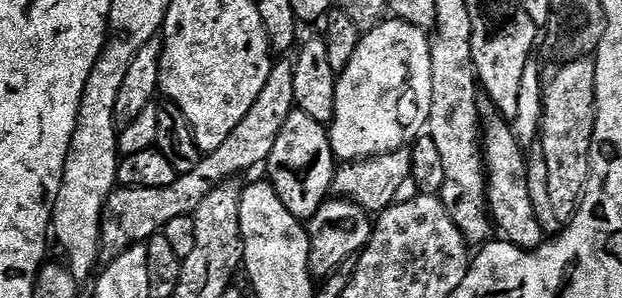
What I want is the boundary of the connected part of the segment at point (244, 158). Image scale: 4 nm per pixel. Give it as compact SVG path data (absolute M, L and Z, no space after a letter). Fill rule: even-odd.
M274 62L271 69L271 77L267 77L267 83L263 85L263 91L251 105L247 117L235 125L231 137L219 145L219 149L211 152L211 166L214 176L239 177L243 171L249 171L256 163L264 164L269 158L271 149L275 145L275 137L279 137L279 129L287 121L287 117L295 109L297 98L295 97L295 73L293 63Z

